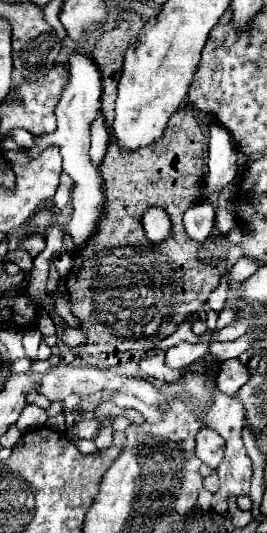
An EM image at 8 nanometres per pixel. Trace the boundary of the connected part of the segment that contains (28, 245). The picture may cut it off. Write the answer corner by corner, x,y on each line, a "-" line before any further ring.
32,233
32,237
24,237
20,243
20,249
30,253
32,257
36,257
44,247
46,247
46,239
42,233

